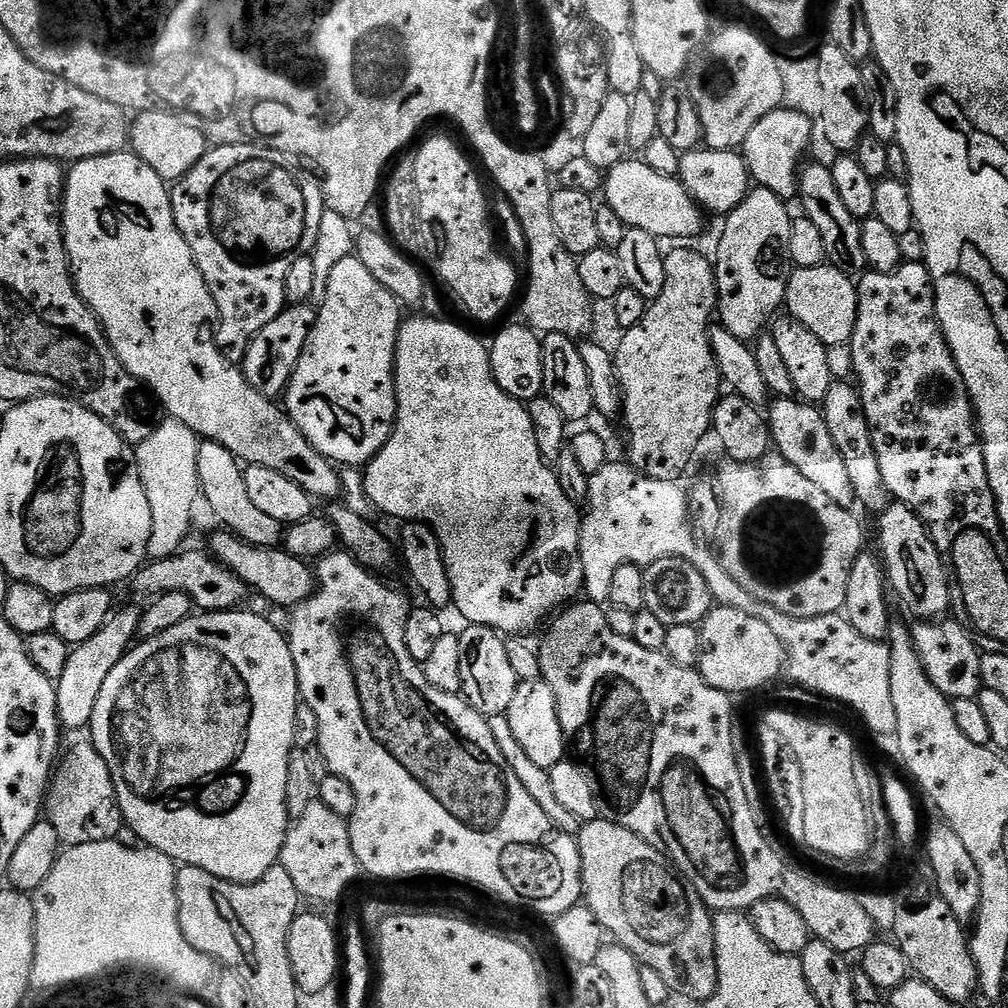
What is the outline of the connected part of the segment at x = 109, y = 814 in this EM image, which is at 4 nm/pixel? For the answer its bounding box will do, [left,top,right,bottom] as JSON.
[43,742,125,848]

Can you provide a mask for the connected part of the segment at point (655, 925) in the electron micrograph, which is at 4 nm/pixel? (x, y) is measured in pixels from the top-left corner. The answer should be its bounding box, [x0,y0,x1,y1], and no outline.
[578,820,718,1002]

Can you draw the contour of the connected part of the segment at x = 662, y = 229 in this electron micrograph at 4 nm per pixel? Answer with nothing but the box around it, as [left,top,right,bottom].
[602,158,704,242]

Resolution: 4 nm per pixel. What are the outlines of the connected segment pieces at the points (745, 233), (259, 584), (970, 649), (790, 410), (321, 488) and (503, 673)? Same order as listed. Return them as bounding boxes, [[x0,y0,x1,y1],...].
[[714,186,794,341],[206,530,314,610],[911,618,981,700],[766,398,857,509],[62,150,341,501],[459,624,518,718]]

